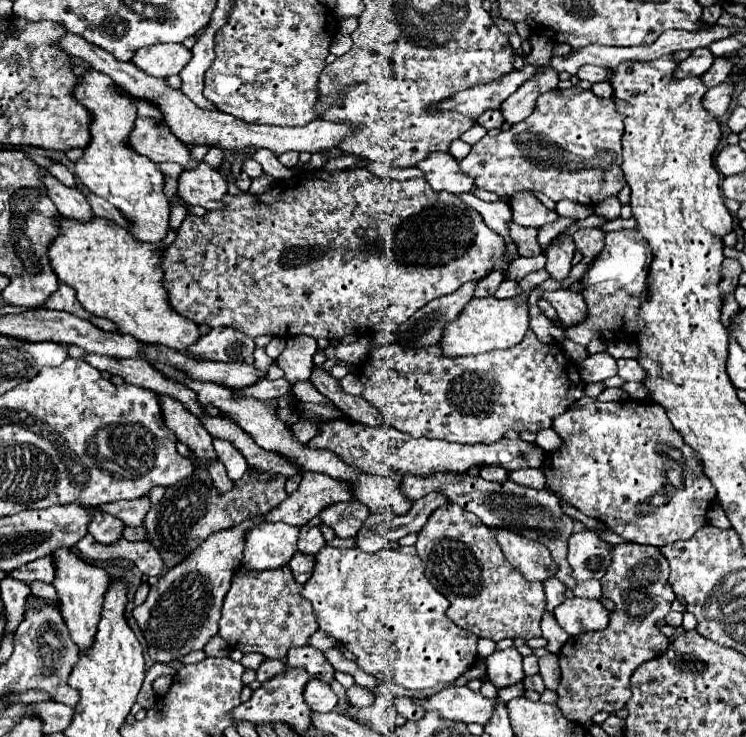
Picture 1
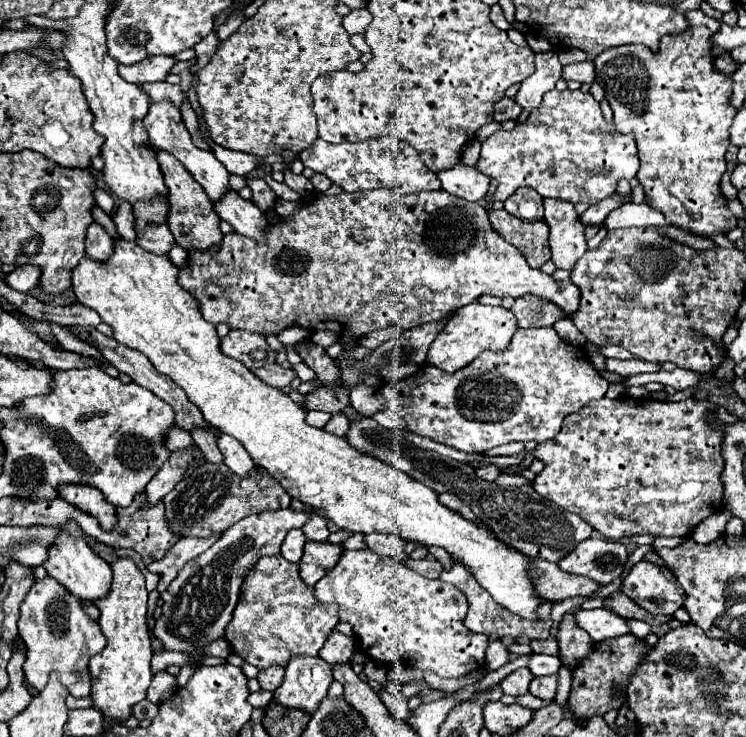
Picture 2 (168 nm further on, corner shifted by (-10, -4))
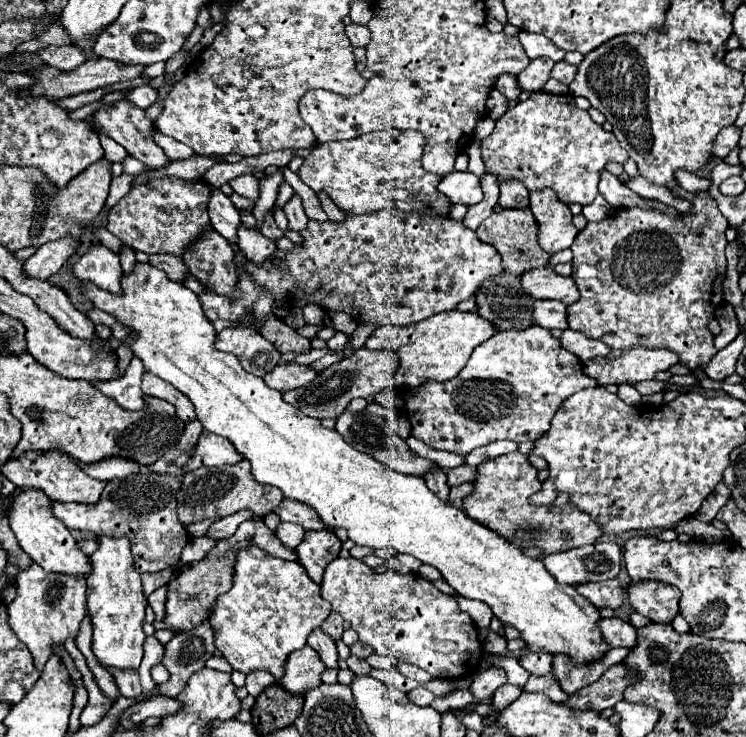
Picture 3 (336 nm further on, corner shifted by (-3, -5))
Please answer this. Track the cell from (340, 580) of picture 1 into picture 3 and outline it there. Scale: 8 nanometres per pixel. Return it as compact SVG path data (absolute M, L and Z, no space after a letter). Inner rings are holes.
M349 556L335 558L327 568L321 582L321 596L331 604L331 610L341 614L343 620L351 624L351 628L359 634L359 642L371 646L381 656L395 656L401 662L415 664L435 678L459 678L473 676L479 670L479 656L483 656L483 646L477 640L477 626L471 616L459 610L457 600L439 592L429 580L419 574L399 574L395 570L377 572L369 568L365 562Z

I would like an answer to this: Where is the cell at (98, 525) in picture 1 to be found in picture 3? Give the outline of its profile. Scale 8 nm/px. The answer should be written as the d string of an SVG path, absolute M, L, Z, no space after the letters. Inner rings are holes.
M49 450L45 456L39 456L35 452L25 452L19 460L7 462L1 472L17 486L17 488L37 488L45 492L51 500L59 502L83 502L83 504L95 504L101 498L103 486L99 480L91 480L67 454L61 450Z

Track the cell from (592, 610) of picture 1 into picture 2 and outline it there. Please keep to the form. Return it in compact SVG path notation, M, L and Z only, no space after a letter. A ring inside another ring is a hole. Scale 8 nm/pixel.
M604 607L592 609L592 611L578 609L574 617L576 617L578 627L582 627L592 637L594 643L632 633L626 619L622 619L620 615L616 615L616 613L612 613L610 609L604 609Z

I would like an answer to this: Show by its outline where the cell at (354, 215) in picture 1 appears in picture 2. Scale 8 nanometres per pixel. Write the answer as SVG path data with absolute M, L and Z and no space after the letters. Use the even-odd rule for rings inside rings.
M358 191L358 193L338 193L338 195L316 195L314 203L302 207L292 219L282 219L278 225L268 227L268 243L260 245L254 243L252 239L244 237L244 235L224 235L222 243L218 249L212 251L204 251L204 255L196 255L196 251L192 251L190 255L190 263L188 267L180 269L180 285L192 293L198 303L200 303L200 313L206 321L218 325L218 323L228 323L234 329L248 329L248 331L256 331L262 335L268 333L278 333L284 327L304 327L310 331L334 331L336 335L352 335L352 337L364 337L370 331L376 329L384 329L390 325L398 325L402 329L412 329L430 321L440 321L444 317L448 317L450 313L454 313L456 309L476 301L480 295L496 295L496 297L522 297L522 295L538 295L544 299L552 299L552 303L556 303L566 315L572 315L572 311L576 311L576 307L580 305L580 291L578 287L566 279L566 281L556 281L552 275L542 273L540 269L532 269L524 255L512 247L510 243L506 243L504 239L500 239L500 235L494 235L490 221L488 221L488 211L480 205L480 203L470 203L464 199L456 199L454 195L448 195L446 191L430 191L430 193L416 193L416 195L406 195L404 199L396 199L396 195L388 195L388 191Z

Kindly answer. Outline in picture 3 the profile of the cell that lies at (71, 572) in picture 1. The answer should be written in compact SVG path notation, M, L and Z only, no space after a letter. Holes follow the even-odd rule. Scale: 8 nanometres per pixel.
M19 488L19 494L13 500L11 512L9 512L9 524L15 532L21 548L31 556L35 564L45 568L45 572L57 572L57 574L73 574L87 578L91 572L91 560L89 556L79 548L77 540L71 536L71 532L57 520L49 510L49 498L41 490L33 488Z

